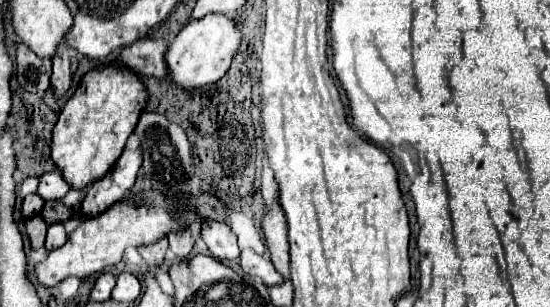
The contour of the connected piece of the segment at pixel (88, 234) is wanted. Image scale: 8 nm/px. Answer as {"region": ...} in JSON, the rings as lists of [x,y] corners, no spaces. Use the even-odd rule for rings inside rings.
{"region":[[[145,183],[143,191],[135,195],[129,191],[127,197],[115,205],[111,205],[105,213],[85,219],[65,241],[65,245],[47,253],[47,259],[37,263],[35,277],[43,287],[55,287],[59,281],[67,277],[89,277],[105,267],[111,267],[121,261],[121,255],[127,247],[149,245],[163,237],[169,231],[181,229],[177,221],[171,219],[169,209],[173,201],[171,197],[163,197],[163,193],[153,193],[153,189]]]}

